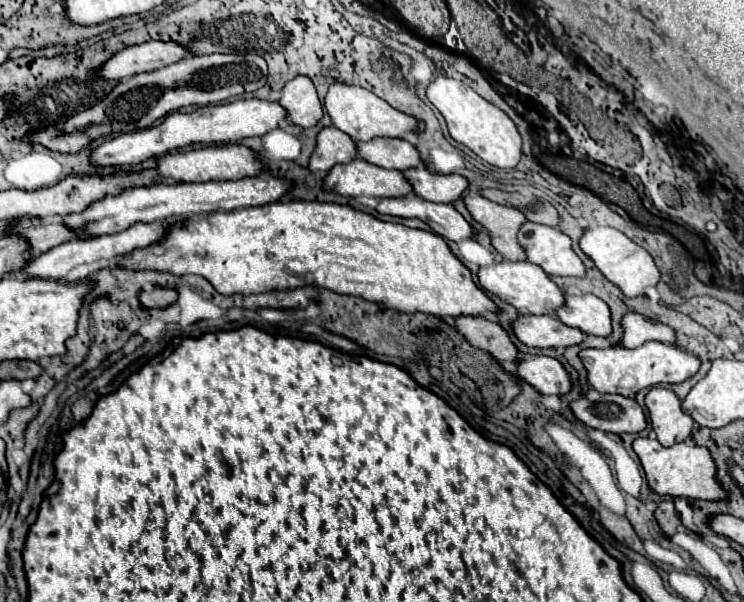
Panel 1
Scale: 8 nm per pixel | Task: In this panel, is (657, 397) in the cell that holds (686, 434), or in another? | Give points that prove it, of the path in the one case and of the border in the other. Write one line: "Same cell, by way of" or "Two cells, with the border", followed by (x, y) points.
Same cell, by way of (669, 415)

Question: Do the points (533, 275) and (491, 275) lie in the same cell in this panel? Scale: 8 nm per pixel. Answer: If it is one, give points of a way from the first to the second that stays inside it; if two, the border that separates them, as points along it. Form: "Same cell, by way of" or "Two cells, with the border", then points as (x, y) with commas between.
Same cell, by way of (514, 279)

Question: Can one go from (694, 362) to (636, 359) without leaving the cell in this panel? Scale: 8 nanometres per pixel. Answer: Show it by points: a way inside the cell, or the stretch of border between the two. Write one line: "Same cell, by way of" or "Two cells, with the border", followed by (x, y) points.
Same cell, by way of (639, 356)

